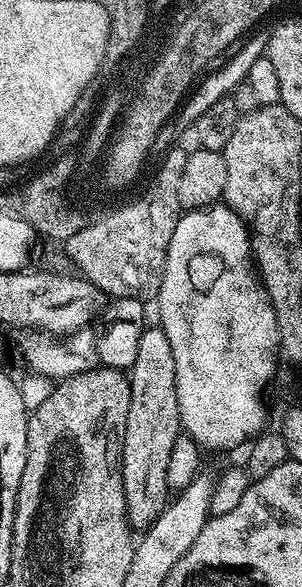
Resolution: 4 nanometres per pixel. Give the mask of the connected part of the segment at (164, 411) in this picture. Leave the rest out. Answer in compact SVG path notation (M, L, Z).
M150 325L143 336L139 336L139 352L135 356L135 364L127 371L127 377L131 388L131 408L127 408L127 424L121 439L125 514L134 531L144 532L165 511L170 501L167 460L171 460L171 447L183 430L175 388L173 353L160 325Z

